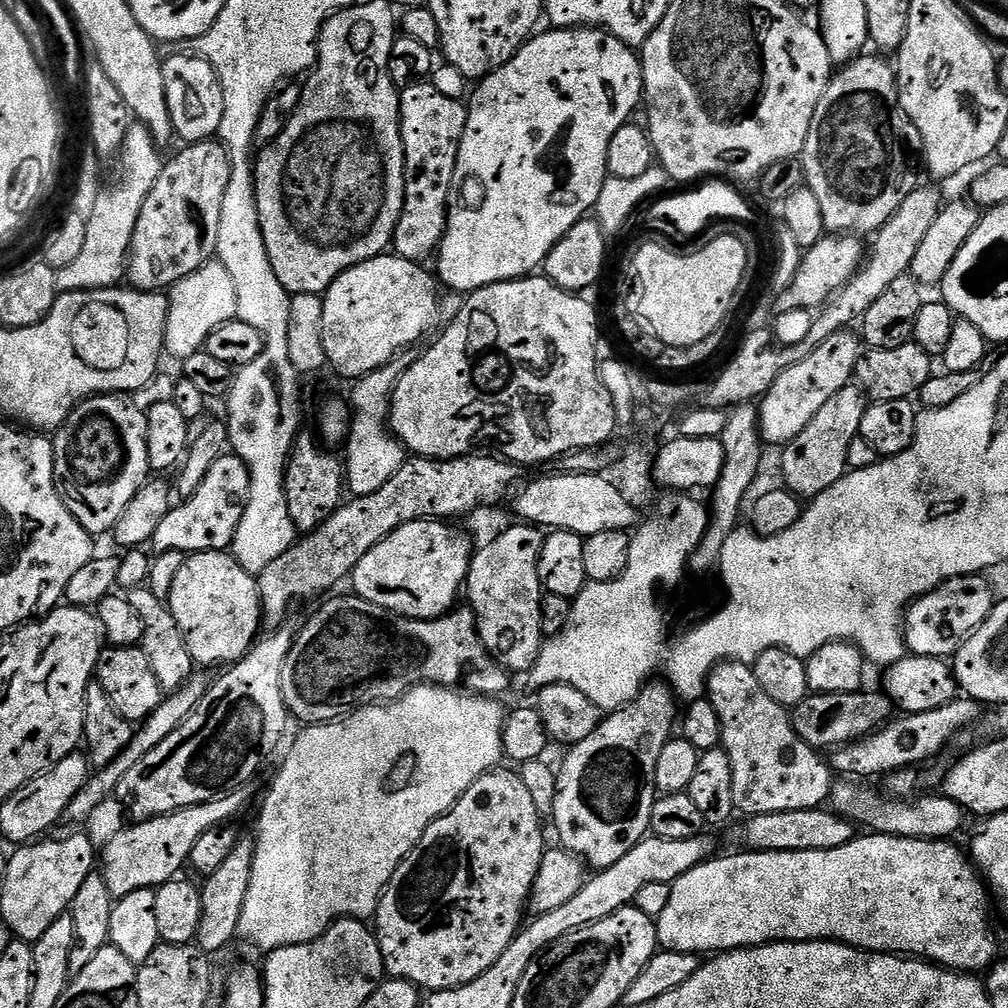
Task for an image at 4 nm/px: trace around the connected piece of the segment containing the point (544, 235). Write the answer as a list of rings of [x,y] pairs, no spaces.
[[[581,26],[547,31],[533,35],[528,43],[520,47],[518,54],[510,58],[510,62],[506,62],[497,72],[485,76],[475,85],[471,93],[470,103],[467,105],[466,134],[462,134],[462,142],[458,146],[458,162],[454,170],[454,182],[450,186],[448,221],[438,255],[434,260],[439,283],[443,287],[445,284],[445,289],[461,294],[471,294],[477,292],[479,288],[485,288],[503,280],[519,280],[522,276],[533,275],[543,265],[546,254],[550,254],[550,250],[554,250],[556,243],[564,237],[566,230],[570,230],[574,222],[585,219],[595,209],[598,198],[602,194],[604,181],[609,177],[606,150],[610,150],[610,138],[614,138],[614,133],[623,124],[633,119],[632,111],[638,106],[641,107],[644,79],[640,69],[640,58],[629,45],[623,44],[617,36],[611,36],[603,28]]]

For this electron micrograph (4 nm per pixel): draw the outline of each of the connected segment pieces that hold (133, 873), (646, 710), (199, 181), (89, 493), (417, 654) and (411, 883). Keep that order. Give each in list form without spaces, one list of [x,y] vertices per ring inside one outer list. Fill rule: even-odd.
[[[232,790],[211,800],[209,804],[195,804],[193,808],[185,808],[182,812],[129,823],[129,828],[122,829],[102,848],[104,881],[112,897],[119,898],[142,888],[157,888],[173,879],[183,864],[189,861],[194,843],[206,830],[223,825],[231,821],[228,820],[231,816],[239,814],[244,804],[244,794],[243,791]]]
[[[667,683],[645,684],[639,696],[630,701],[625,708],[609,712],[601,719],[598,730],[582,742],[567,749],[568,757],[558,764],[556,781],[558,794],[554,798],[554,810],[550,817],[556,823],[556,832],[560,835],[559,843],[575,856],[583,858],[589,869],[599,870],[614,866],[638,846],[650,832],[650,814],[654,810],[657,798],[654,774],[658,766],[658,754],[662,746],[673,739],[672,727],[678,724],[678,697]]]
[[[219,139],[200,140],[196,144],[188,144],[171,161],[165,163],[163,170],[158,174],[158,182],[154,182],[154,190],[146,194],[146,202],[142,202],[142,214],[138,214],[138,222],[134,226],[132,235],[132,246],[128,250],[128,259],[126,261],[126,280],[133,288],[140,292],[164,292],[171,290],[176,283],[198,270],[203,264],[209,263],[215,257],[216,243],[218,242],[218,218],[222,218],[222,194],[226,194],[226,186],[230,180],[230,158],[223,144]]]
[[[124,394],[89,396],[68,415],[61,428],[55,429],[52,445],[56,459],[56,488],[66,510],[70,510],[70,514],[74,514],[74,518],[78,518],[81,526],[93,537],[100,538],[103,532],[104,535],[111,533],[118,518],[122,518],[122,510],[130,506],[138,490],[150,479],[146,414]]]
[[[333,595],[328,598],[333,600],[323,601],[325,604],[305,622],[304,629],[295,633],[286,666],[282,668],[284,705],[295,719],[297,716],[301,720],[301,725],[330,724],[372,704],[398,700],[420,684],[456,686],[461,680],[465,684],[461,685],[469,693],[489,698],[503,697],[510,673],[486,650],[471,607],[457,607],[437,620],[415,620],[387,612],[382,606],[374,606],[358,595],[347,595]]]
[[[504,767],[482,774],[447,814],[425,830],[418,846],[394,870],[384,888],[376,908],[374,931],[389,977],[409,980],[429,993],[461,988],[486,974],[520,931],[546,843],[540,811],[526,791],[519,771]]]

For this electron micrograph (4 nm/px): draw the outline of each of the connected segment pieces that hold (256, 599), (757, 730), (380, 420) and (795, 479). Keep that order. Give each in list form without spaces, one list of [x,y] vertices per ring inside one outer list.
[[[227,551],[191,553],[185,559],[182,570],[178,570],[166,603],[174,614],[174,618],[178,622],[178,630],[182,630],[182,634],[186,638],[186,646],[197,665],[224,664],[223,666],[231,666],[252,649],[253,644],[261,635],[262,609],[257,577],[242,567],[235,556]]]
[[[725,660],[723,664],[717,664],[708,676],[706,685],[706,698],[714,706],[714,710],[718,710],[718,718],[722,722],[722,747],[727,752],[732,762],[732,773],[734,774],[734,806],[737,813],[743,814],[745,817],[753,817],[756,815],[772,815],[780,811],[792,810],[810,810],[811,808],[820,808],[829,803],[832,794],[832,785],[834,783],[834,773],[830,767],[829,761],[824,760],[819,751],[810,747],[806,742],[802,742],[802,738],[798,738],[798,734],[792,725],[792,718],[789,709],[783,708],[778,702],[774,702],[774,698],[770,698],[770,694],[766,694],[766,690],[762,690],[762,686],[758,686],[758,678],[755,671],[749,665],[739,664],[737,660]]]
[[[399,363],[387,364],[384,368],[374,370],[369,376],[359,377],[355,381],[356,389],[352,392],[351,407],[354,415],[348,429],[346,447],[346,488],[352,496],[374,494],[381,486],[386,486],[394,474],[404,464],[406,449],[390,431],[388,409],[392,407],[392,392],[396,388],[396,380],[400,377],[402,368]]]
[[[849,382],[802,430],[791,442],[783,445],[784,457],[780,460],[780,472],[784,475],[783,487],[801,498],[814,498],[822,490],[830,490],[834,482],[843,480],[849,471],[846,454],[850,451],[850,442],[860,434],[862,414],[866,414],[870,400],[863,388]]]

